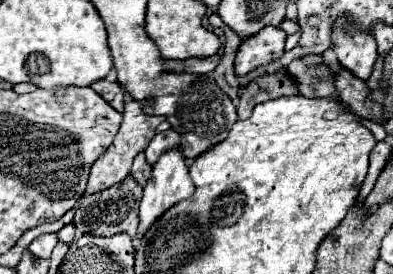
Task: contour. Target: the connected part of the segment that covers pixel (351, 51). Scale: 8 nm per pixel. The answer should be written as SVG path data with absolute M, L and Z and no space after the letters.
M339 18L333 28L333 50L343 68L363 82L369 80L377 60L377 44L371 34L361 32L347 18Z

